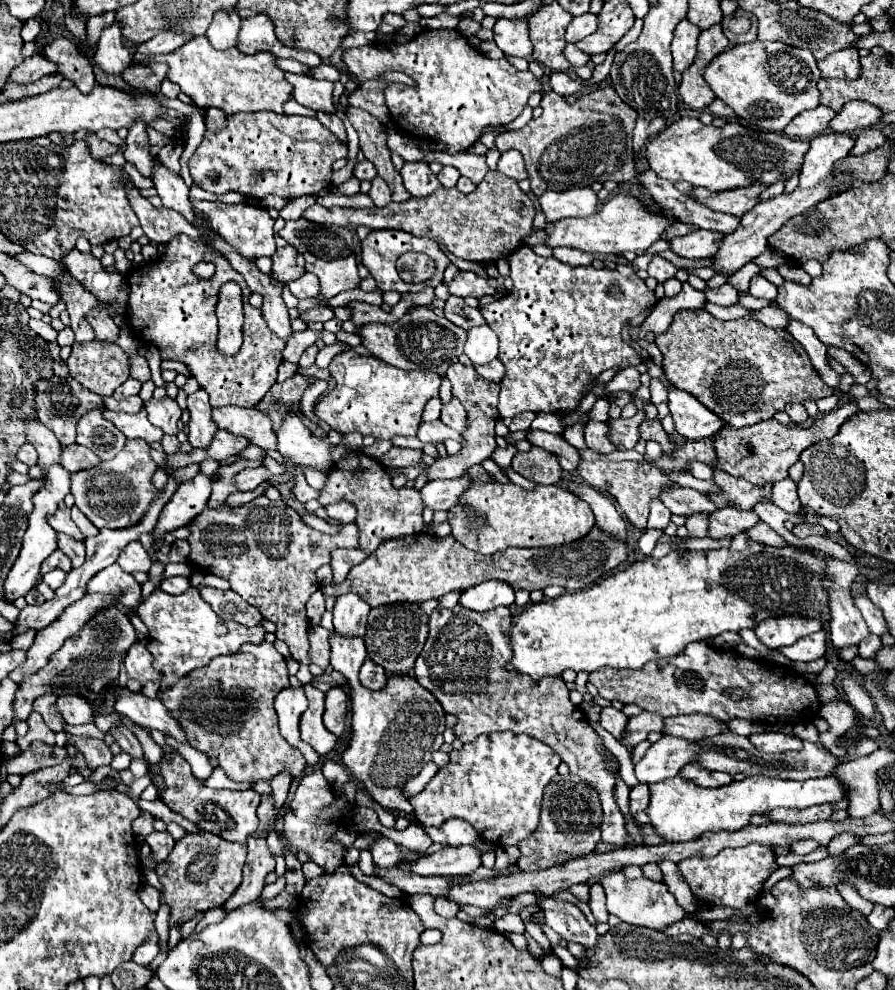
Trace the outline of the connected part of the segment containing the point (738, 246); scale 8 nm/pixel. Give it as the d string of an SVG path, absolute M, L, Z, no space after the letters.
M829 179L825 183L819 183L817 187L811 187L811 189L795 189L791 195L779 195L779 197L773 197L769 201L763 201L763 203L757 203L751 211L747 211L743 217L741 217L741 225L737 227L735 233L731 235L725 235L719 251L713 255L715 257L715 271L717 273L735 273L737 269L741 269L745 263L749 263L751 259L755 259L757 255L761 255L765 249L767 249L767 237L773 235L787 219L807 211L809 207L813 207L815 203L823 201L829 197L829 191L831 187L835 185L837 179Z

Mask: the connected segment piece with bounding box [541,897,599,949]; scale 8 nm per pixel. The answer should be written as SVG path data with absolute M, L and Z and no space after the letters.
M543 897L541 909L545 913L547 925L555 933L559 933L561 939L579 943L587 949L593 949L597 945L599 935L595 927L587 921L583 911L573 903L563 903L563 901L553 901L551 897Z

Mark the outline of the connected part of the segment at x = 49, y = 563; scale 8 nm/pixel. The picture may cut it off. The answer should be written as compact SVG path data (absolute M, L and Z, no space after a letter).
M57 549L53 555L49 555L49 557L45 559L45 563L43 563L41 571L43 571L43 573L47 573L47 571L51 571L51 569L55 569L55 567L59 567L59 569L63 569L63 571L71 571L69 557L67 557L63 551L59 551L59 549Z

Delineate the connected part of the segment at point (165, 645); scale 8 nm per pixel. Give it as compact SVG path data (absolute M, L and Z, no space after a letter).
M189 587L181 595L165 595L165 591L155 589L139 607L139 617L149 629L147 649L155 657L157 669L163 673L161 683L171 687L177 679L183 679L193 669L205 667L213 657L237 653L243 643L261 643L265 629L245 627L241 623L221 619L199 595L199 589Z

